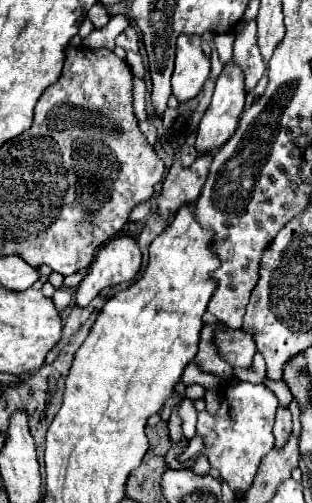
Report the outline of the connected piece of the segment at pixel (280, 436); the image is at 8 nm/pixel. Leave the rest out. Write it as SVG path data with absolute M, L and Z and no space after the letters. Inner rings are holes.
M278 406L278 410L276 410L276 422L274 422L272 434L274 434L276 446L284 446L284 444L286 444L288 436L292 434L292 414L290 414L288 408Z

